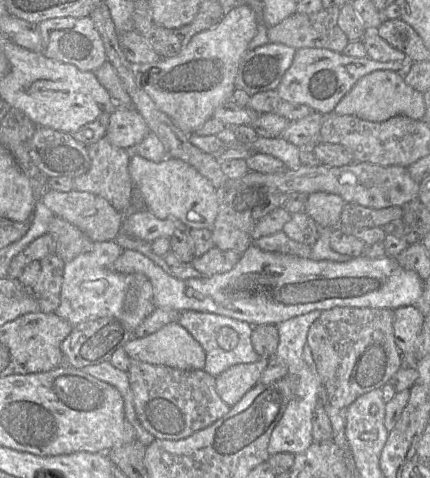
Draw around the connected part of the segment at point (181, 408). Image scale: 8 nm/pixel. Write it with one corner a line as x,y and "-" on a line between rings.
129,359
129,383
136,416
156,439
180,440
204,429
230,410
216,392
216,378
202,370
180,370

